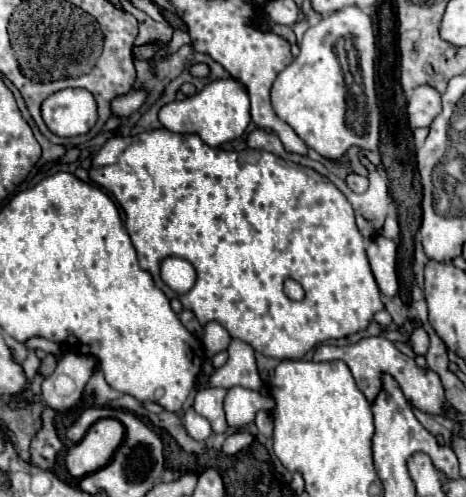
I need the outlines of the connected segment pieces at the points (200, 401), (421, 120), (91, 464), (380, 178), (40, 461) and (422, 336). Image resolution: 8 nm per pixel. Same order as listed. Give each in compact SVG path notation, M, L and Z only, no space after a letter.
M207 386L207 388L197 392L195 402L193 402L195 412L211 422L211 428L215 434L225 434L229 428L227 420L225 420L225 412L223 412L225 394L227 394L227 390Z
M419 86L407 102L409 126L413 130L431 126L439 110L441 110L441 94L437 90L431 90L431 86Z
M105 418L95 422L85 438L71 446L65 454L65 466L69 474L77 480L101 470L109 464L113 452L125 438L123 424L113 418Z
M363 160L363 164L369 170L369 188L365 194L345 194L345 198L349 200L349 204L355 210L355 218L357 218L357 228L363 234L365 240L371 240L373 236L379 234L379 230L383 228L383 222L387 218L387 182L385 182L385 174L375 170L367 160Z
M45 408L43 412L43 428L37 432L37 436L31 442L31 464L43 468L43 470L51 470L57 454L63 448L63 442L57 438L55 426L53 426L53 418L55 418L55 410Z
M415 326L411 332L409 332L409 346L415 354L427 354L427 348L429 348L429 336L427 332L421 328L421 326Z

